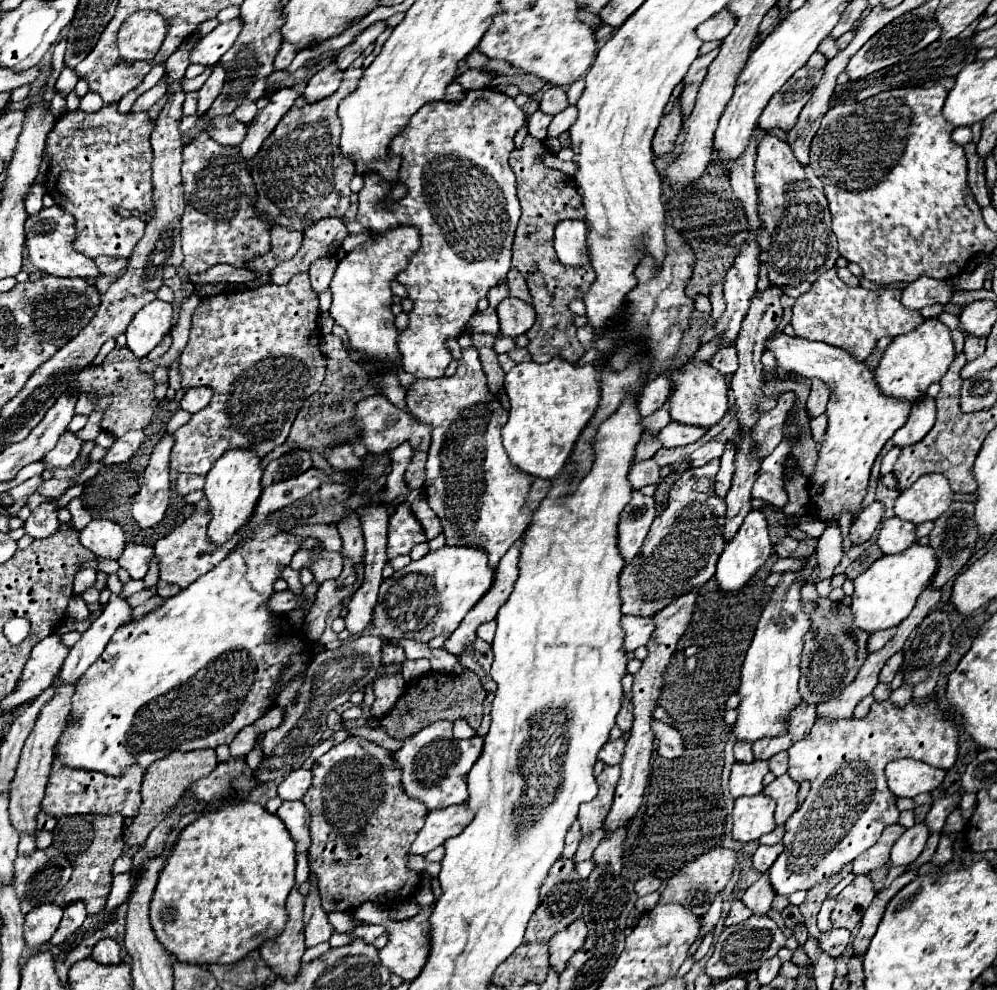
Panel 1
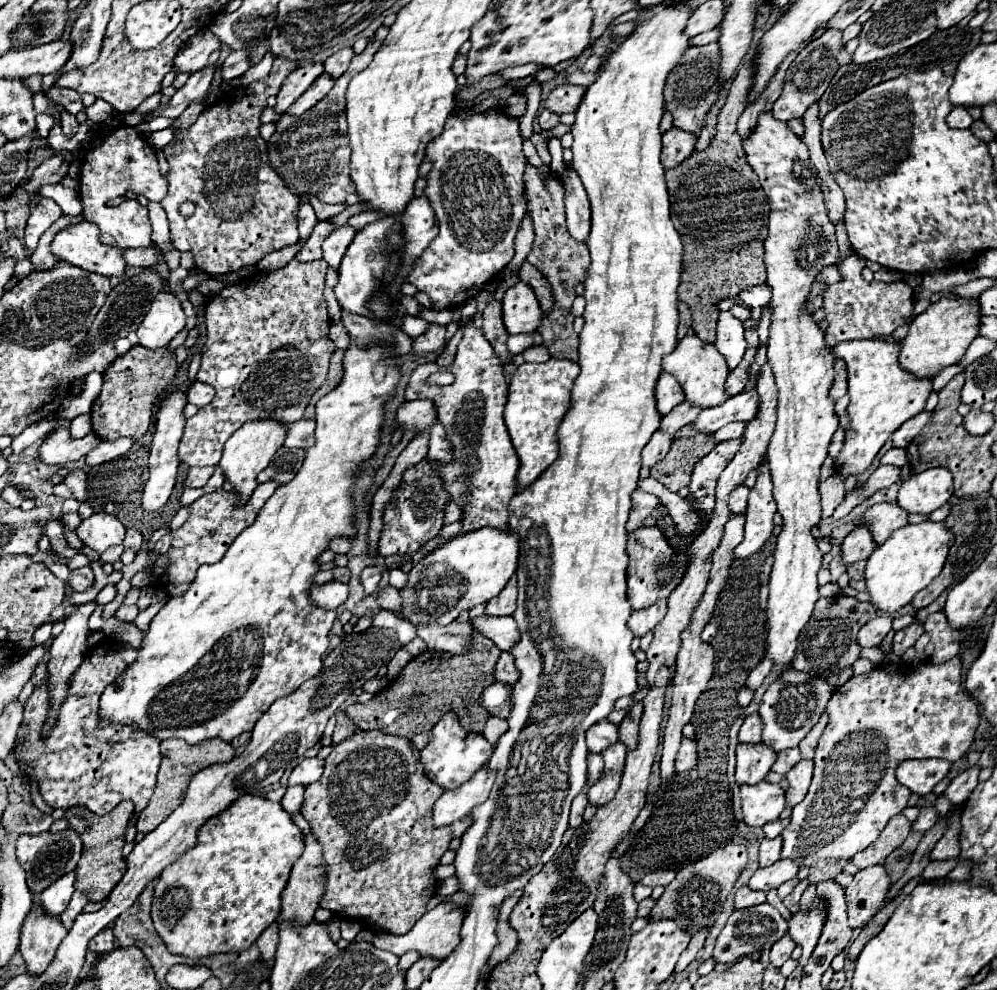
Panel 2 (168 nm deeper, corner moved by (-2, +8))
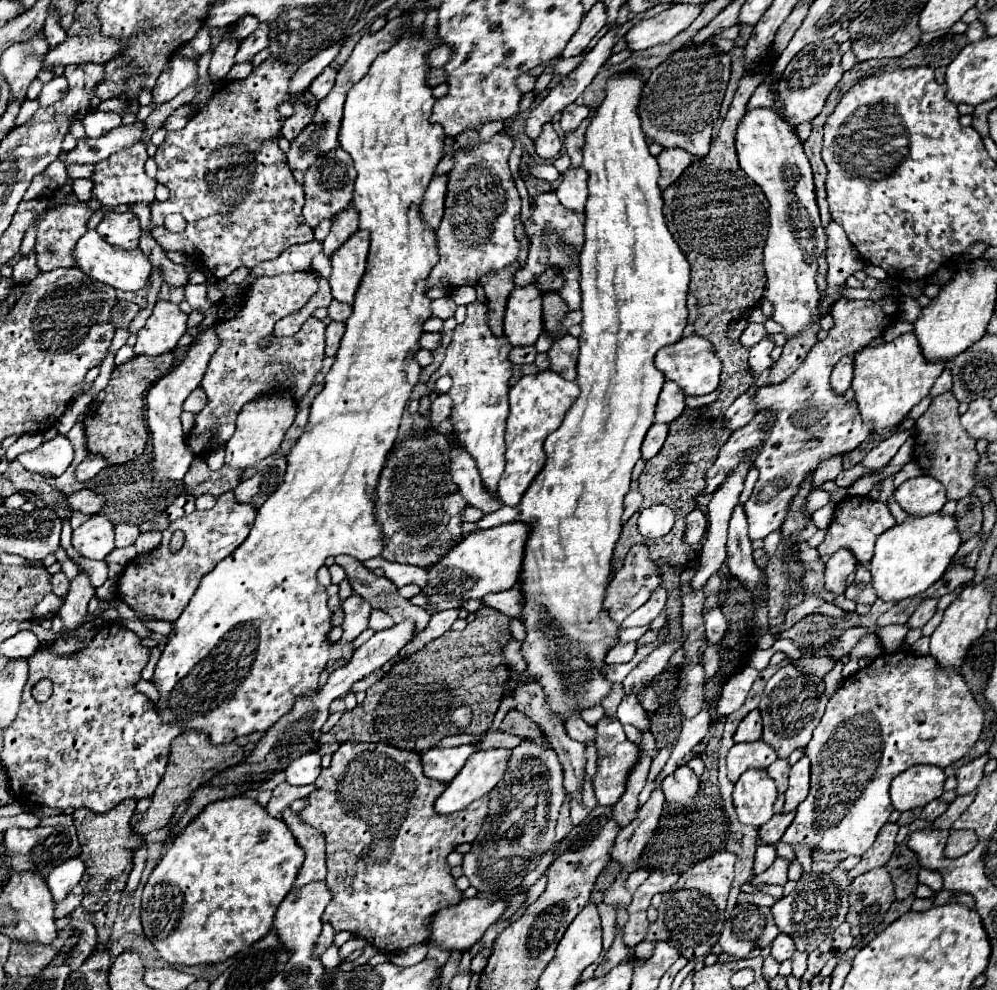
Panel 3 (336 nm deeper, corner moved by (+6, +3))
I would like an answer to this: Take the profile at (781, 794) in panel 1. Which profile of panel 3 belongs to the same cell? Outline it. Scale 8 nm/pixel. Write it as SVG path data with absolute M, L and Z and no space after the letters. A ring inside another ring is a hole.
M802 757L796 765L790 769L790 785L786 791L786 803L782 813L794 811L808 795L808 781L810 781L810 761L808 757Z

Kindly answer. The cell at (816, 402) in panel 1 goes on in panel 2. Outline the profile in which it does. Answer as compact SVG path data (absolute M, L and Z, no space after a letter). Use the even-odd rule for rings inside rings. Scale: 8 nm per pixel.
M836 360L834 364L834 370L836 370L836 378L834 378L834 386L830 390L830 398L834 400L840 400L846 390L848 390L848 372L846 372L846 362L844 360Z

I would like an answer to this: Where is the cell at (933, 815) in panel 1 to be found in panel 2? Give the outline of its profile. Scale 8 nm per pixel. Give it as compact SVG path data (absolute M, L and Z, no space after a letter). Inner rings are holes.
M972 766L968 770L964 770L962 774L958 774L952 784L946 788L944 796L952 802L952 804L960 804L960 802L966 802L968 796L972 794L972 790L978 786L978 772L980 772L980 766Z

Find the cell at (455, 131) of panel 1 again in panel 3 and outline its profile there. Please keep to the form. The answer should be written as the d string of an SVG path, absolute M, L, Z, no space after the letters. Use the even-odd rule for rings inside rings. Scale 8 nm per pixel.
M496 133L490 141L470 141L466 149L452 155L452 169L446 173L446 207L440 227L436 229L438 265L426 277L426 287L442 279L450 287L468 285L482 275L512 265L518 257L520 241L514 233L514 217L520 213L520 195L508 169L508 157L514 143L508 135Z

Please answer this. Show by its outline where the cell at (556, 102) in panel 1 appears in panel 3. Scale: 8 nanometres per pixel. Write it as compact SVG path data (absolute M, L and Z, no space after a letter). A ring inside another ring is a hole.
M570 103L566 105L566 109L562 109L562 117L560 117L560 127L562 131L574 131L590 113L590 109L586 105L576 105Z

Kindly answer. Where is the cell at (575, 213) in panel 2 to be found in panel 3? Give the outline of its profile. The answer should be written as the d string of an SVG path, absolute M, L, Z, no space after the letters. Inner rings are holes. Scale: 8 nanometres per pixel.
M580 167L564 173L564 181L558 185L556 195L566 209L570 209L574 213L584 213L584 205L586 205L586 197L588 197L586 179L588 179L588 175Z

